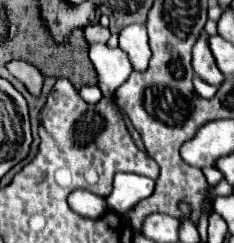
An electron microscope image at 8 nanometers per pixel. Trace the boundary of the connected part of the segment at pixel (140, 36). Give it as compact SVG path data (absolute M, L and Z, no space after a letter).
M132 24L126 26L120 32L120 50L126 52L130 64L134 70L144 70L150 60L150 46L148 46L148 34L144 30L144 24Z

